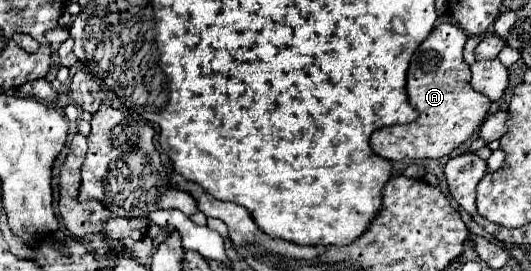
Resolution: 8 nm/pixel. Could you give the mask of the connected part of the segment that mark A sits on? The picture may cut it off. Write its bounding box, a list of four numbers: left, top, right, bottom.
[371,22,491,164]

